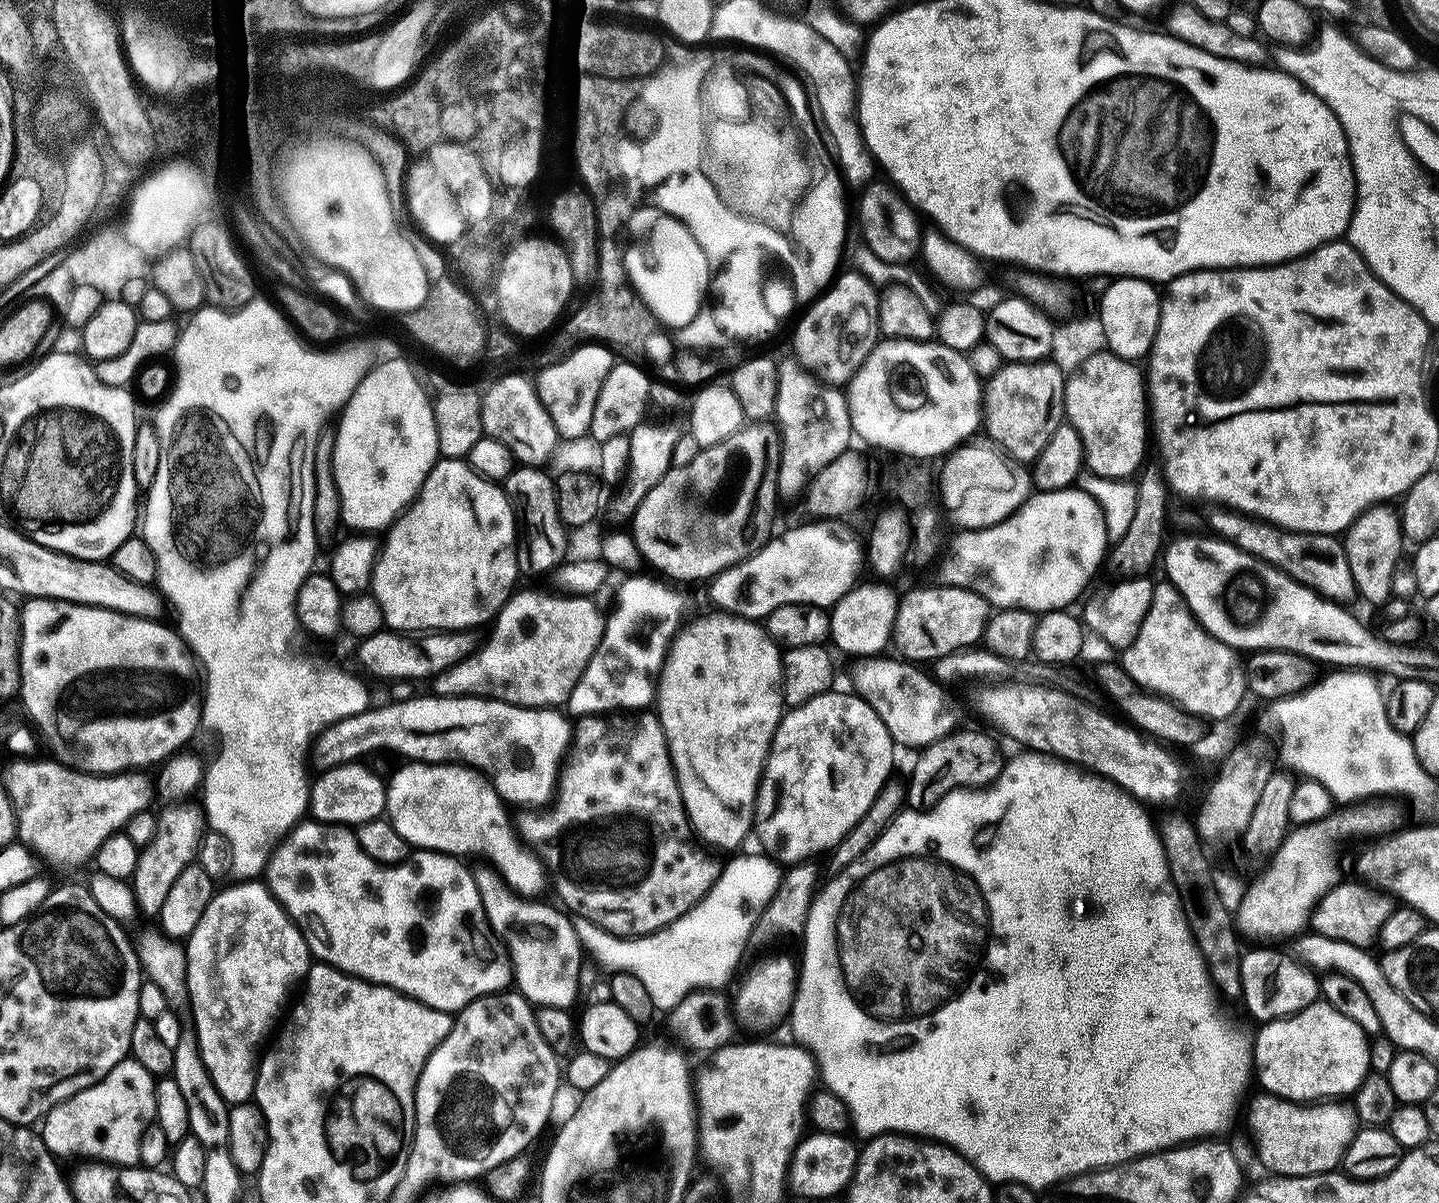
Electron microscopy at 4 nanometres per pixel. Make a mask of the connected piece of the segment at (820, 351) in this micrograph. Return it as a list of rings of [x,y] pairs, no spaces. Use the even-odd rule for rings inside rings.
[[[855,270],[841,271],[834,283],[803,309],[804,317],[796,324],[792,344],[796,347],[795,359],[822,384],[844,386],[862,366],[862,362],[875,350],[882,333],[878,322],[880,297],[878,288]]]

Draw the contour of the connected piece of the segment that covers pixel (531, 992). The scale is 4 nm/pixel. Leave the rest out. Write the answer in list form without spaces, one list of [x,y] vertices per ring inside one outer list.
[[[473,867],[471,874],[478,886],[486,918],[512,957],[515,987],[533,1006],[571,1009],[580,992],[582,957],[580,939],[571,919],[559,907],[551,908],[548,904],[539,904],[539,899],[521,896],[494,867],[485,867]]]

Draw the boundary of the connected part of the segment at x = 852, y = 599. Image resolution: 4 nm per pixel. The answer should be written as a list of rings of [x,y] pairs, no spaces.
[[[884,582],[864,583],[857,583],[838,603],[832,605],[828,618],[831,643],[836,643],[849,658],[879,656],[885,651],[884,647],[889,647],[892,639],[897,593],[892,593]]]

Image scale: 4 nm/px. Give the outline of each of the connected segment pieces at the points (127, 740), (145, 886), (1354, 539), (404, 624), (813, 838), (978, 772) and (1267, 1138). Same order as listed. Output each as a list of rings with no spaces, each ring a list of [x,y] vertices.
[[[28,598],[23,601],[22,611],[20,612],[20,691],[18,693],[19,699],[24,699],[24,708],[28,711],[28,716],[33,720],[31,723],[38,729],[40,727],[39,735],[45,736],[48,739],[48,744],[52,747],[51,755],[55,757],[61,764],[65,764],[68,768],[77,768],[79,772],[95,772],[97,774],[111,774],[114,772],[126,772],[129,770],[144,770],[149,766],[147,764],[159,765],[161,762],[168,760],[169,757],[177,755],[185,746],[184,743],[191,738],[196,732],[196,727],[199,729],[202,724],[202,672],[198,667],[198,661],[191,648],[188,647],[183,636],[175,627],[167,628],[166,625],[160,624],[159,619],[146,620],[142,616],[127,616],[121,612],[115,612],[109,608],[95,608],[89,604],[75,604],[74,602],[66,602],[65,600],[38,600],[35,598]]]
[[[176,802],[168,806],[156,818],[154,838],[145,848],[140,849],[140,857],[136,863],[134,874],[130,878],[132,893],[136,895],[136,904],[141,913],[159,914],[162,902],[166,902],[166,894],[170,886],[178,879],[178,874],[186,870],[197,859],[200,851],[200,840],[206,831],[206,817],[199,807],[188,802]]]
[[[1373,506],[1357,518],[1343,533],[1342,543],[1346,562],[1350,562],[1350,574],[1356,583],[1356,591],[1372,604],[1383,605],[1392,596],[1392,579],[1397,564],[1401,563],[1400,547],[1406,537],[1400,527],[1400,518],[1395,507]]]
[[[463,459],[437,460],[419,496],[392,521],[386,535],[372,570],[370,592],[382,606],[385,625],[393,632],[479,629],[479,624],[495,621],[497,612],[517,587],[518,533],[512,503],[499,483],[478,475]]]
[[[851,691],[823,692],[818,698],[810,698],[810,702],[802,702],[802,706],[788,708],[776,728],[772,749],[764,763],[764,775],[760,777],[760,789],[756,792],[754,836],[765,848],[761,849],[784,866],[803,864],[811,861],[811,856],[831,853],[862,822],[866,810],[874,806],[874,798],[889,783],[892,751],[894,745],[882,718]]]
[[[953,730],[941,740],[935,740],[932,744],[919,753],[916,765],[912,768],[912,778],[906,783],[906,804],[912,810],[927,810],[946,794],[950,794],[955,788],[983,788],[996,781],[998,774],[1003,770],[1006,756],[1000,753],[1000,744],[995,740],[995,735],[987,736],[984,732],[960,732]]]
[[[1259,1094],[1247,1101],[1248,1128],[1256,1143],[1256,1156],[1277,1176],[1313,1176],[1330,1172],[1341,1167],[1346,1150],[1358,1131],[1356,1113],[1344,1102],[1297,1102],[1281,1096]]]

